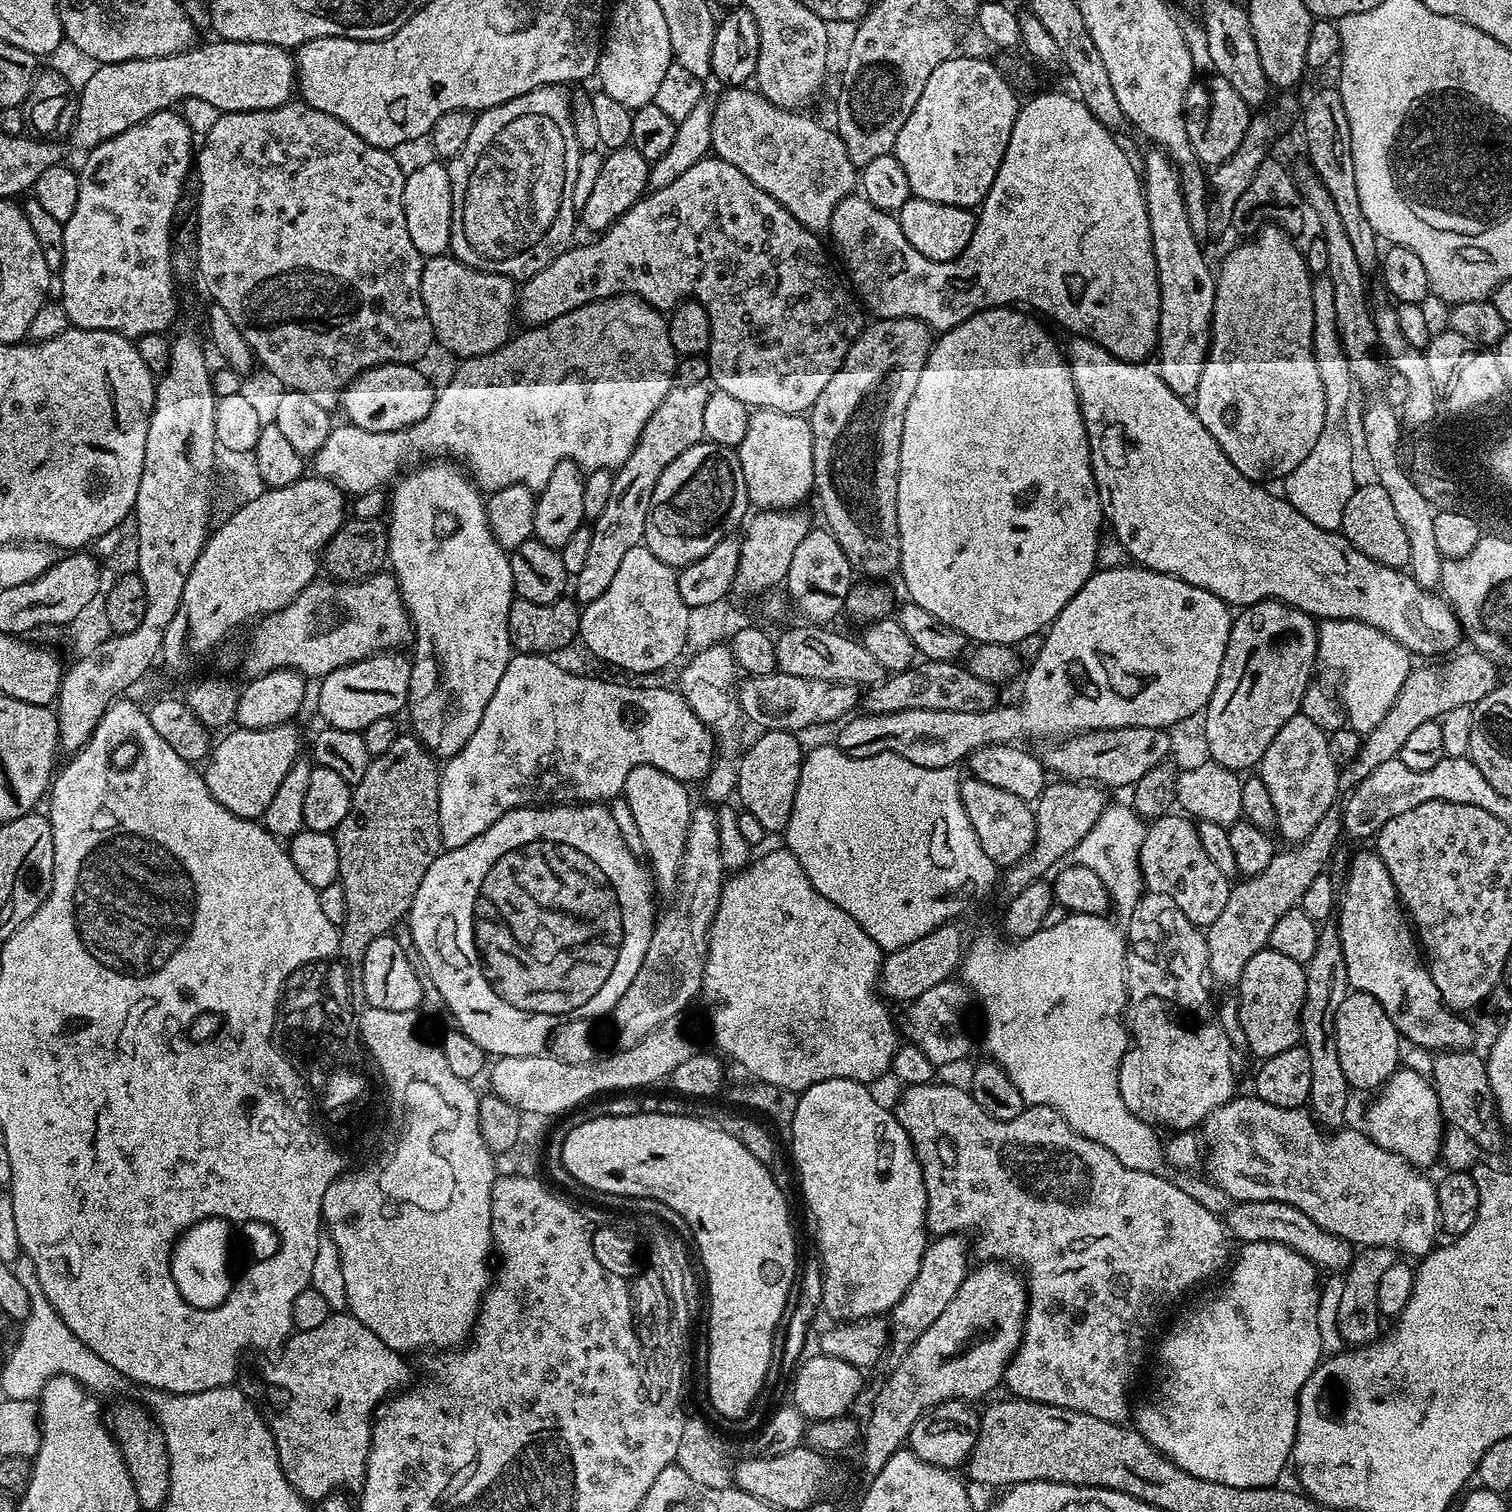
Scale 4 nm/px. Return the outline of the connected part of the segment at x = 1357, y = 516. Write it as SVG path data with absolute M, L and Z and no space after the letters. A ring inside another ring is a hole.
M1378 482L1361 483L1350 494L1350 502L1346 502L1346 510L1342 510L1342 522L1339 531L1366 558L1378 562L1382 566L1390 566L1401 570L1407 569L1410 562L1410 541L1406 538L1406 530L1402 528L1402 518L1398 518L1394 505L1390 503L1390 494Z

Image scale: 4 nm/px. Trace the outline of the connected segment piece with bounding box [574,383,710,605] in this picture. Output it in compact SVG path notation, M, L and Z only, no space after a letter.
M677 383L673 386L670 394L666 394L662 406L658 406L658 410L645 426L636 449L615 473L610 502L606 502L606 510L602 510L602 514L591 525L590 551L582 570L578 570L574 578L574 596L581 605L594 602L594 598L602 598L602 594L606 594L622 558L628 551L634 550L634 546L642 543L646 518L652 508L654 486L662 470L666 470L666 466L670 466L670 462L674 462L674 458L678 458L682 450L690 450L690 446L704 440L704 413L709 391L707 383Z

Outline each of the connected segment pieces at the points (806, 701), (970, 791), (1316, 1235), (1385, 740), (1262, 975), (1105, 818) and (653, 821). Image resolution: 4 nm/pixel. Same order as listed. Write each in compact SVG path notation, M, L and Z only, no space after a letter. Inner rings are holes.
M782 671L757 676L745 675L738 684L740 710L745 721L757 724L757 729L770 732L803 733L803 728L815 724L832 724L851 717L862 700L855 684L822 682L820 678L797 678Z
M975 778L961 779L960 797L962 806L966 806L966 818L970 818L970 826L974 826L974 834L978 834L982 850L986 850L986 858L998 866L1019 864L1036 841L1033 805L1022 798L1014 798L1014 794L1006 794L1006 790L998 790L998 786L990 786Z
M1242 1200L1233 1203L1232 1209L1222 1217L1233 1241L1240 1240L1241 1245L1257 1244L1257 1242L1274 1242L1293 1248L1302 1254L1317 1269L1329 1268L1337 1274L1343 1273L1352 1264L1353 1245L1348 1241L1322 1230L1318 1222L1306 1218L1302 1210L1290 1206L1286 1202L1273 1200Z
M1475 650L1467 651L1453 655L1447 659L1450 661L1440 667L1418 666L1412 670L1402 684L1394 706L1387 711L1382 722L1363 737L1356 757L1339 769L1338 784L1341 789L1356 788L1358 782L1362 782L1362 778L1366 778L1366 774L1371 774L1376 767L1382 766L1382 762L1397 759L1402 745L1406 743L1406 738L1410 738L1415 727L1423 722L1441 719L1458 706L1473 707L1498 686L1500 670L1495 660Z
M1266 947L1258 954L1254 954L1250 962L1246 962L1238 991L1240 991L1240 1004L1238 1003L1240 1025L1244 1031L1247 1051L1250 1050L1254 1055L1260 1056L1261 1061L1266 1061L1274 1054L1282 1054L1282 1050L1290 1050L1301 1043L1300 1011L1306 994L1303 964Z
M1109 803L1095 823L1094 829L1082 838L1075 848L1072 858L1075 863L1086 866L1097 874L1106 886L1109 901L1113 906L1115 921L1119 925L1127 925L1143 894L1143 876L1140 870L1140 852L1145 841L1147 825L1145 821L1128 806Z
M634 766L626 774L622 800L628 803L632 824L652 859L650 871L655 883L668 890L675 889L680 879L680 863L686 850L686 834L692 821L694 800L688 797L689 785L654 766Z

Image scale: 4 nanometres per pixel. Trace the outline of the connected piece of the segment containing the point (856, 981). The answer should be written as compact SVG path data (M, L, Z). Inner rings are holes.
M781 850L772 852L761 860L753 859L748 867L741 868L739 872L725 879L722 898L708 931L708 957L704 967L702 996L713 1004L713 1008L708 1012L708 1020L712 1023L712 1040L721 1048L719 1051L725 1057L728 1055L730 1059L737 1060L749 1072L749 1077L770 1082L774 1086L786 1086L786 1090L797 1094L830 1078L846 1078L871 1085L872 1080L878 1079L884 1071L887 1073L891 1069L898 1049L897 1021L896 1024L892 1021L892 1016L888 1013L889 1005L878 991L880 966L884 963L884 958L885 953L874 942L874 938L870 938L870 934L866 934L866 930L862 930L862 926L858 926L858 922L854 922L854 918L850 918L846 910L834 906L834 902L830 902L822 894L818 894L818 890L814 890L810 878L806 878L806 870L802 870L798 858L794 858L792 852Z

